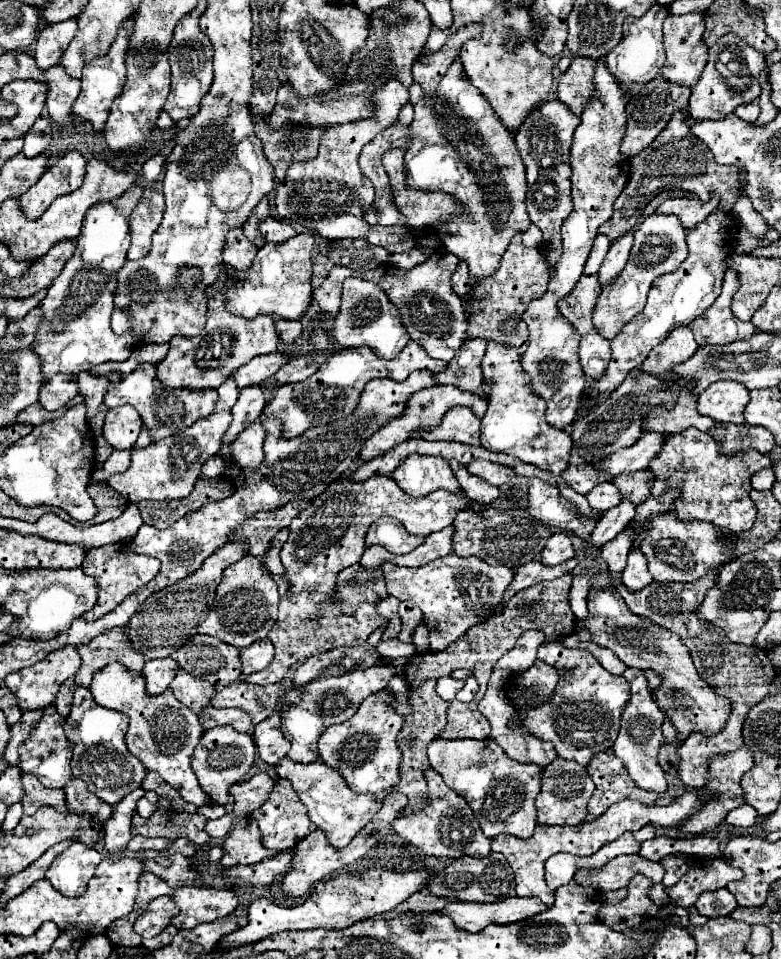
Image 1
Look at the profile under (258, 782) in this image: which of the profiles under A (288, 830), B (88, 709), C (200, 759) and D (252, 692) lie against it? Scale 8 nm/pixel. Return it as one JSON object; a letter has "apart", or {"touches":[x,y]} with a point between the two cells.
{"A":{"touches":[264,799]},"B":"apart","C":{"touches":[230,788]},"D":"apart"}

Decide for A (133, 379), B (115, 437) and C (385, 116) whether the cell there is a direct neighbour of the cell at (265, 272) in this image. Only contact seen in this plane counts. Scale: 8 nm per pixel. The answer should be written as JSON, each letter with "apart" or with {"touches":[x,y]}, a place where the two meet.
{"A":"apart","B":"apart","C":{"touches":[312,231]}}

